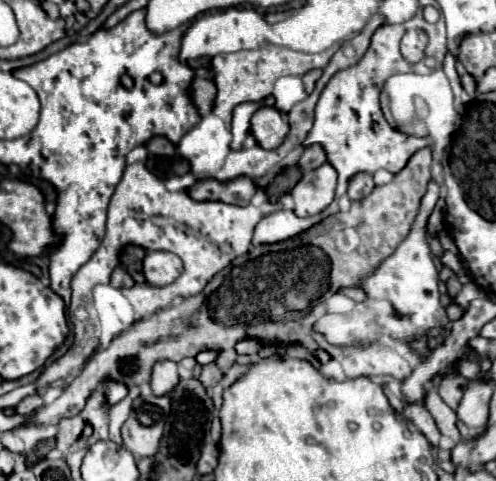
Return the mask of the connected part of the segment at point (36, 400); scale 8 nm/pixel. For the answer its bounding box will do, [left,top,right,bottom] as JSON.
[16,394,44,414]

